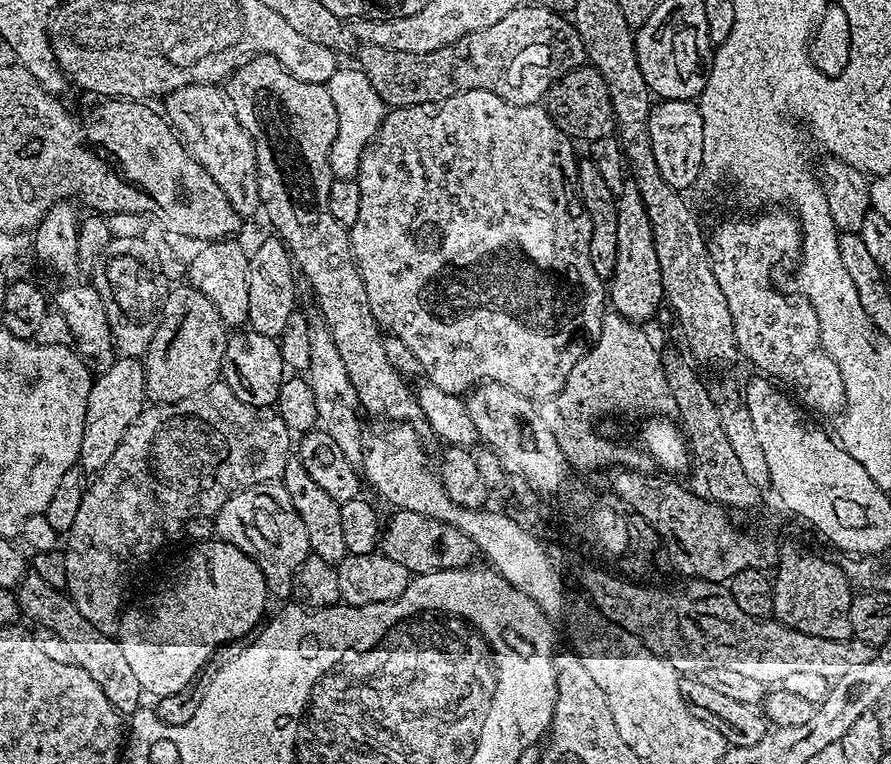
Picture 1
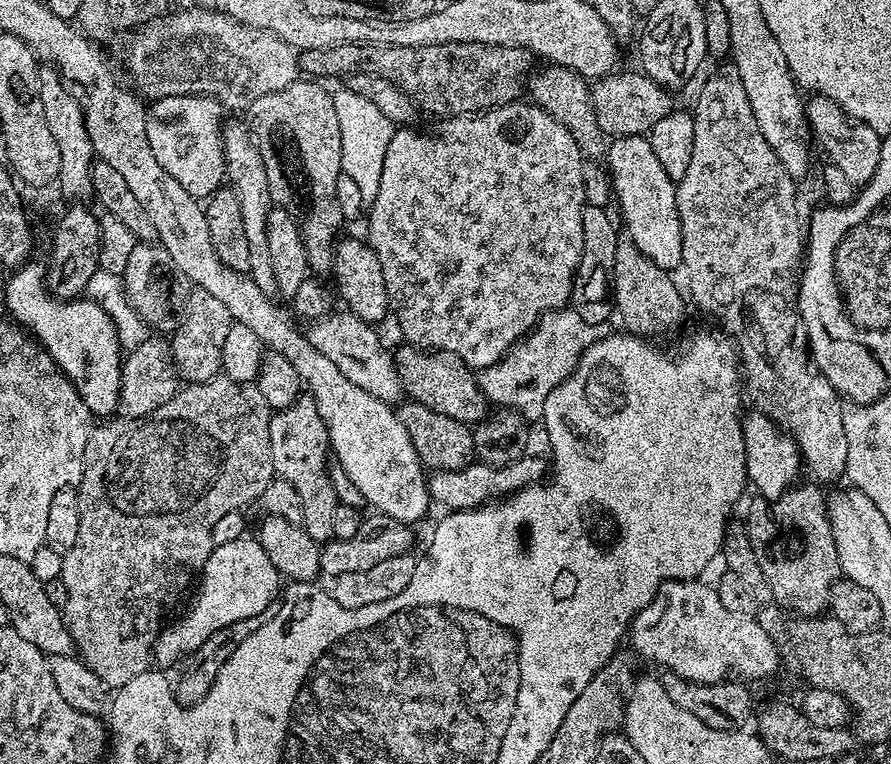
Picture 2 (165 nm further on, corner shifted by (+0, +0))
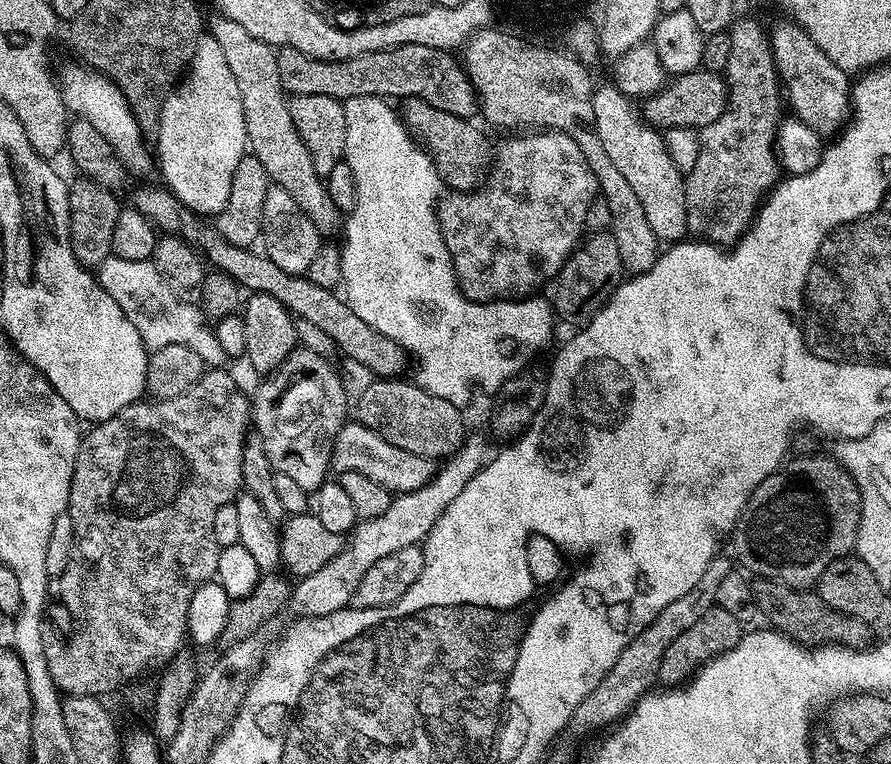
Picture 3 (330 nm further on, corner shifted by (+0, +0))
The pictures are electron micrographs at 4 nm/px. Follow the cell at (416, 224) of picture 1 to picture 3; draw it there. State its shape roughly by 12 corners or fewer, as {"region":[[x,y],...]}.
{"region":[[565,132],[494,152],[439,201],[470,300],[535,293],[581,243],[596,178]]}

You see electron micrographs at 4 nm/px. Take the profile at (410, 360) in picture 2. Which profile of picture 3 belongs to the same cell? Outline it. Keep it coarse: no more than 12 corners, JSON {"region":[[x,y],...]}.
{"region":[[167,187],[130,204],[161,233],[195,246],[249,293],[314,322],[373,377],[403,373],[404,349],[333,289],[228,244]]}

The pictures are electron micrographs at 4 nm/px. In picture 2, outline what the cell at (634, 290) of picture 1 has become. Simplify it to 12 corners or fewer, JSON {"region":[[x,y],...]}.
{"region":[[644,136],[607,145],[622,228],[654,266],[682,265],[677,181]]}

